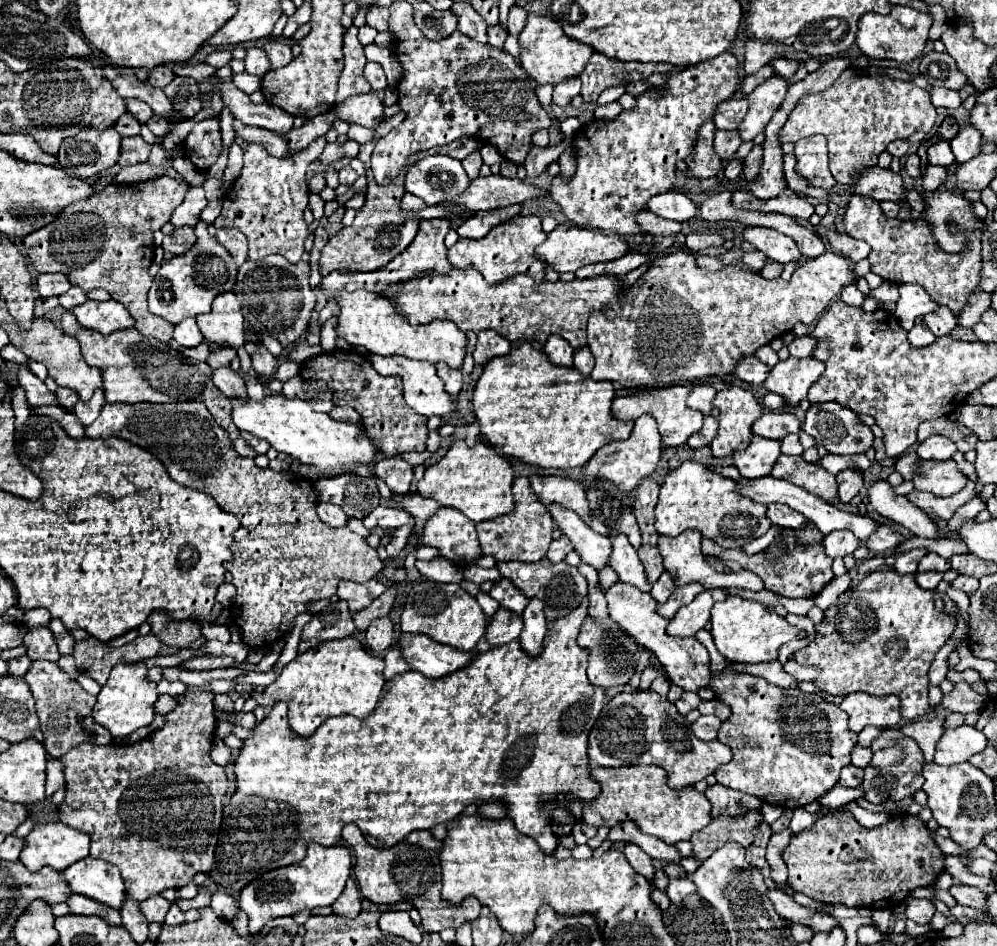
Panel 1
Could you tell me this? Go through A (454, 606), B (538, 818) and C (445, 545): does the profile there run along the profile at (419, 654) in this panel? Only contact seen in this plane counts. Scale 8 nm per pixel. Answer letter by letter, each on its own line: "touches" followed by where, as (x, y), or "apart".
A: touches (438, 642)
B: touches (446, 674)
C: apart

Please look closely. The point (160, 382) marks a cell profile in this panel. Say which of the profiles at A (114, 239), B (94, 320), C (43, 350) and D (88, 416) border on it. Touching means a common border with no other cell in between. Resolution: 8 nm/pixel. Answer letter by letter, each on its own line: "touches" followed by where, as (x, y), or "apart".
A: touches (150, 336)
B: touches (95, 328)
C: touches (83, 355)
D: touches (104, 395)

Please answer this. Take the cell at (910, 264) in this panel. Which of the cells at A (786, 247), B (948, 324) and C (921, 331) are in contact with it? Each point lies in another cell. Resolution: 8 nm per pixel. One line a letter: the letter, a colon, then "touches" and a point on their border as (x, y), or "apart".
A: apart
B: touches (948, 308)
C: apart

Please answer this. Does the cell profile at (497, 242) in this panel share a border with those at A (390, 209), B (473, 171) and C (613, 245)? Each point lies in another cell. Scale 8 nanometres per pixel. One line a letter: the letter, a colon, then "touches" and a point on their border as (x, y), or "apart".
A: apart
B: apart
C: touches (537, 253)

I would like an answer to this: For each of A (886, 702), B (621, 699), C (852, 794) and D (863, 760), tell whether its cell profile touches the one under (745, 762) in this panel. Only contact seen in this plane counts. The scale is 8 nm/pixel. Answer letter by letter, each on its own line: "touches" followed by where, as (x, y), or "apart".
A: touches (847, 720)
B: touches (730, 751)
C: touches (827, 791)
D: touches (851, 753)

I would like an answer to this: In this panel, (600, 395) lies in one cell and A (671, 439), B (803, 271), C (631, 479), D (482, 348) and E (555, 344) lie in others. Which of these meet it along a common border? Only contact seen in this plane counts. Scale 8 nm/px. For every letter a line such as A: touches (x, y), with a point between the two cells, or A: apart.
A: touches (613, 415)
B: touches (601, 380)
C: touches (610, 442)
D: touches (497, 356)
E: touches (553, 363)

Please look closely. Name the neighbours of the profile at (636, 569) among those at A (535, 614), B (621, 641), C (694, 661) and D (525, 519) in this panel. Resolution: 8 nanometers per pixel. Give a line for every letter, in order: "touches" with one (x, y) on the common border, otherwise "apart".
A: apart
B: apart
C: touches (634, 586)
D: apart

